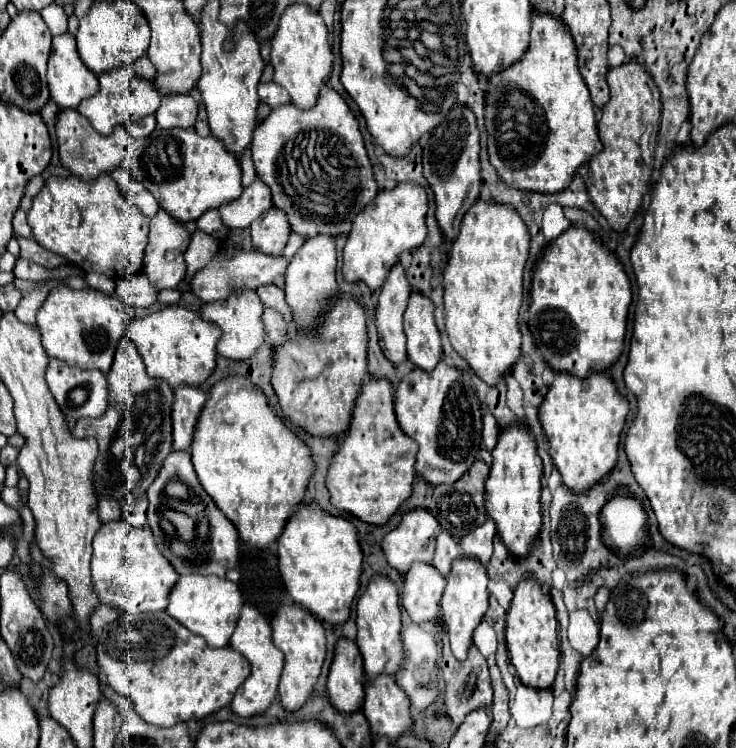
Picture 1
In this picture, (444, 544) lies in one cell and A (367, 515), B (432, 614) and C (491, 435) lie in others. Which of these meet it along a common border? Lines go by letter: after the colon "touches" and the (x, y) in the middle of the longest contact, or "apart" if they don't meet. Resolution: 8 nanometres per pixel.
A: apart
B: touches (438, 570)
C: apart

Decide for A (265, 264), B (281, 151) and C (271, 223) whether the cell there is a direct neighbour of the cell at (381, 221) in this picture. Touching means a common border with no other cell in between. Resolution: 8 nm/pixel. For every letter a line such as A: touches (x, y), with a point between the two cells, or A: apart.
A: apart
B: touches (359, 212)
C: apart

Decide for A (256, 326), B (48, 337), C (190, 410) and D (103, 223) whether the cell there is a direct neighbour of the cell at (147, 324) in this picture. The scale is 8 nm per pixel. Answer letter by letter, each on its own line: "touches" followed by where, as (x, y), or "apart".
A: touches (216, 325)
B: touches (126, 320)
C: touches (187, 386)
D: apart

